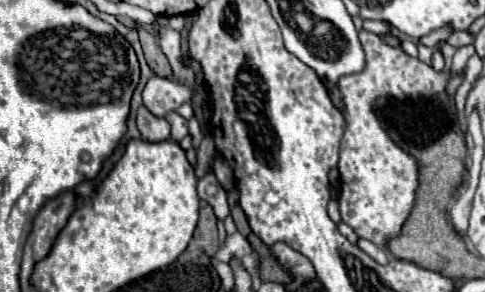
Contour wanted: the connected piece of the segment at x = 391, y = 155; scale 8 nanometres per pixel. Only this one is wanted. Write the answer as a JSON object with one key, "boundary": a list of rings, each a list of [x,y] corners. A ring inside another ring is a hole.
{"boundary":[[[362,29],[360,41],[366,51],[366,69],[358,75],[346,75],[338,81],[346,107],[346,131],[342,137],[338,161],[342,183],[338,203],[342,221],[348,223],[358,233],[358,237],[384,247],[390,237],[396,237],[400,233],[400,227],[414,205],[414,191],[418,187],[418,165],[408,153],[392,143],[386,131],[382,131],[378,117],[372,111],[372,103],[376,97],[382,95],[390,95],[399,100],[438,95],[444,91],[450,77],[446,73],[436,73],[430,65],[406,55],[400,47],[390,47],[370,31]]]}

